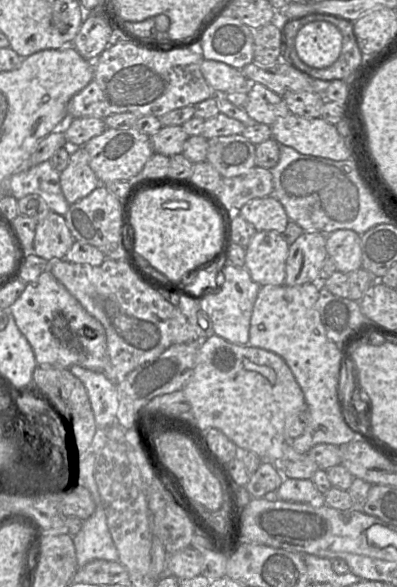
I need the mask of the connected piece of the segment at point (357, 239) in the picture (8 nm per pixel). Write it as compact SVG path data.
M339 229L326 236L326 250L333 258L336 271L348 274L362 267L361 235L350 229Z

